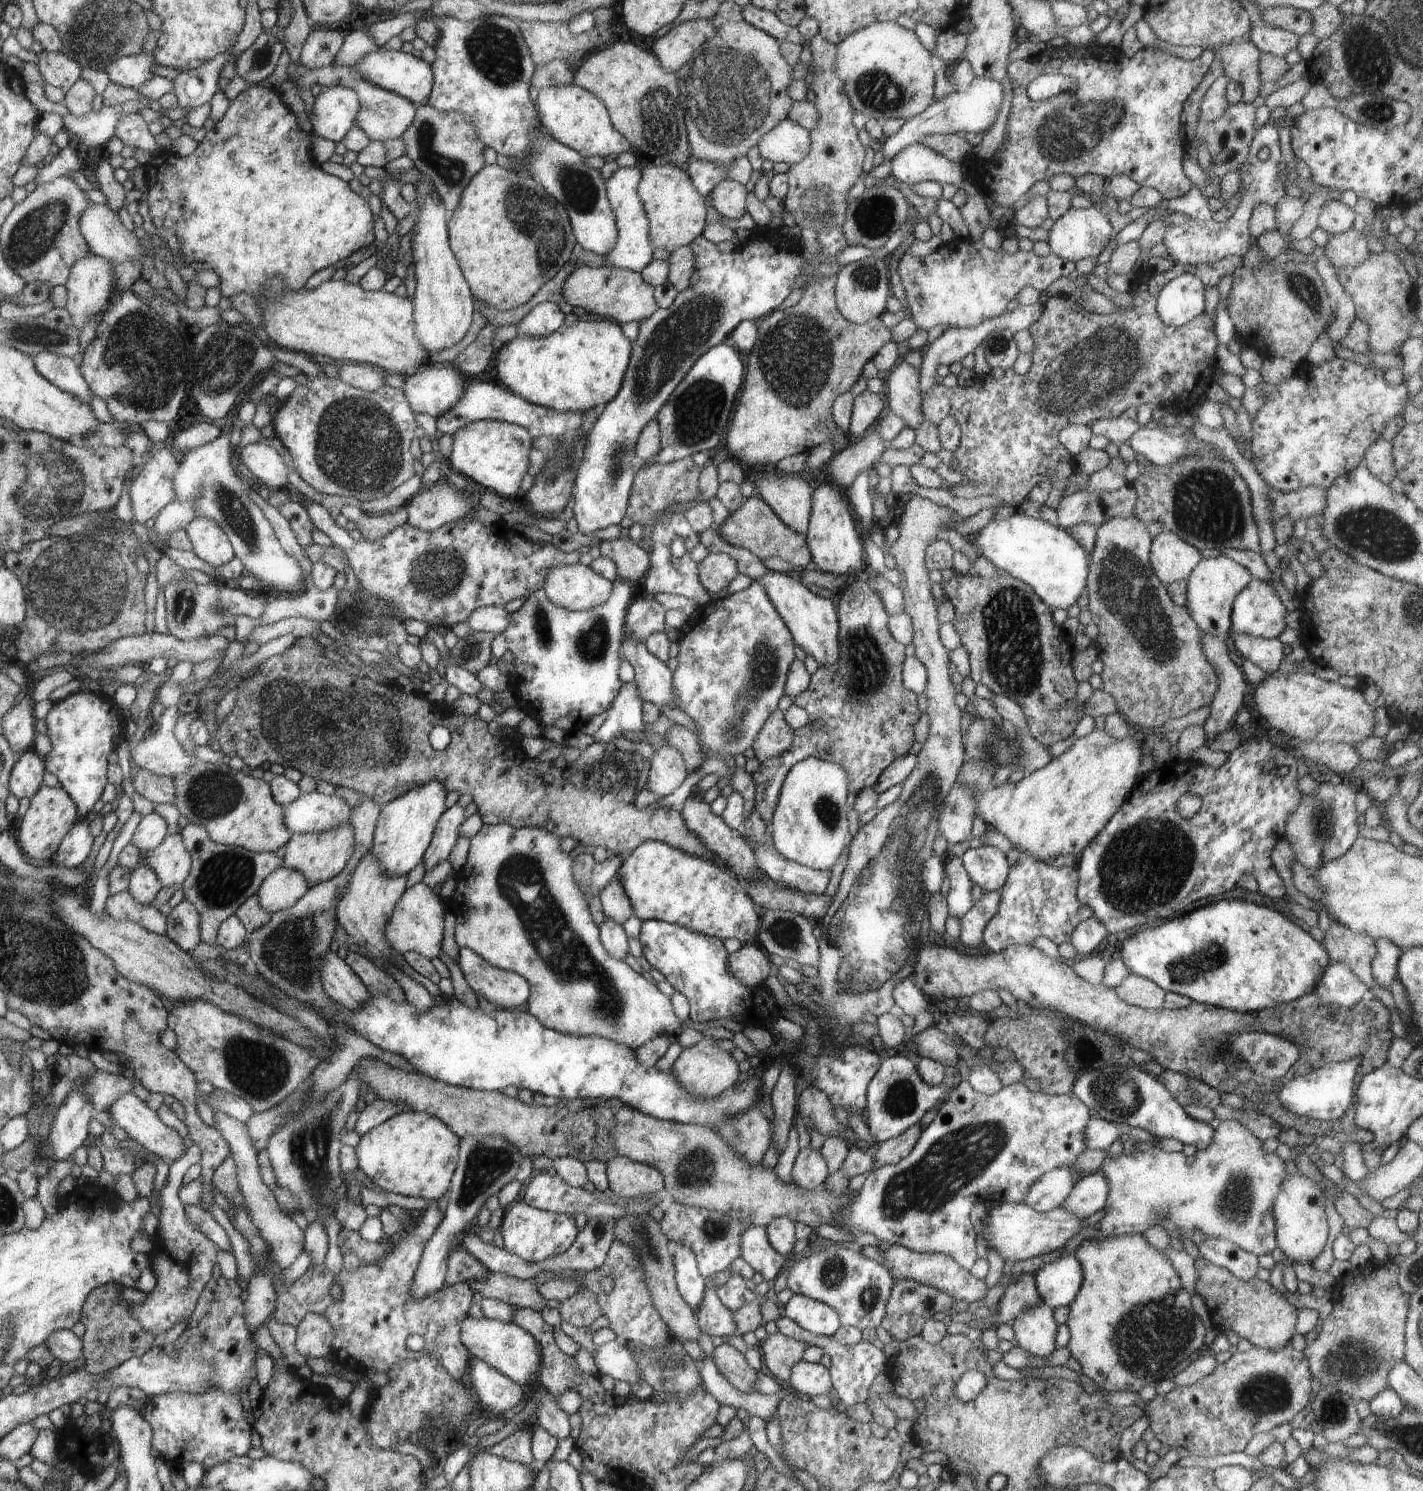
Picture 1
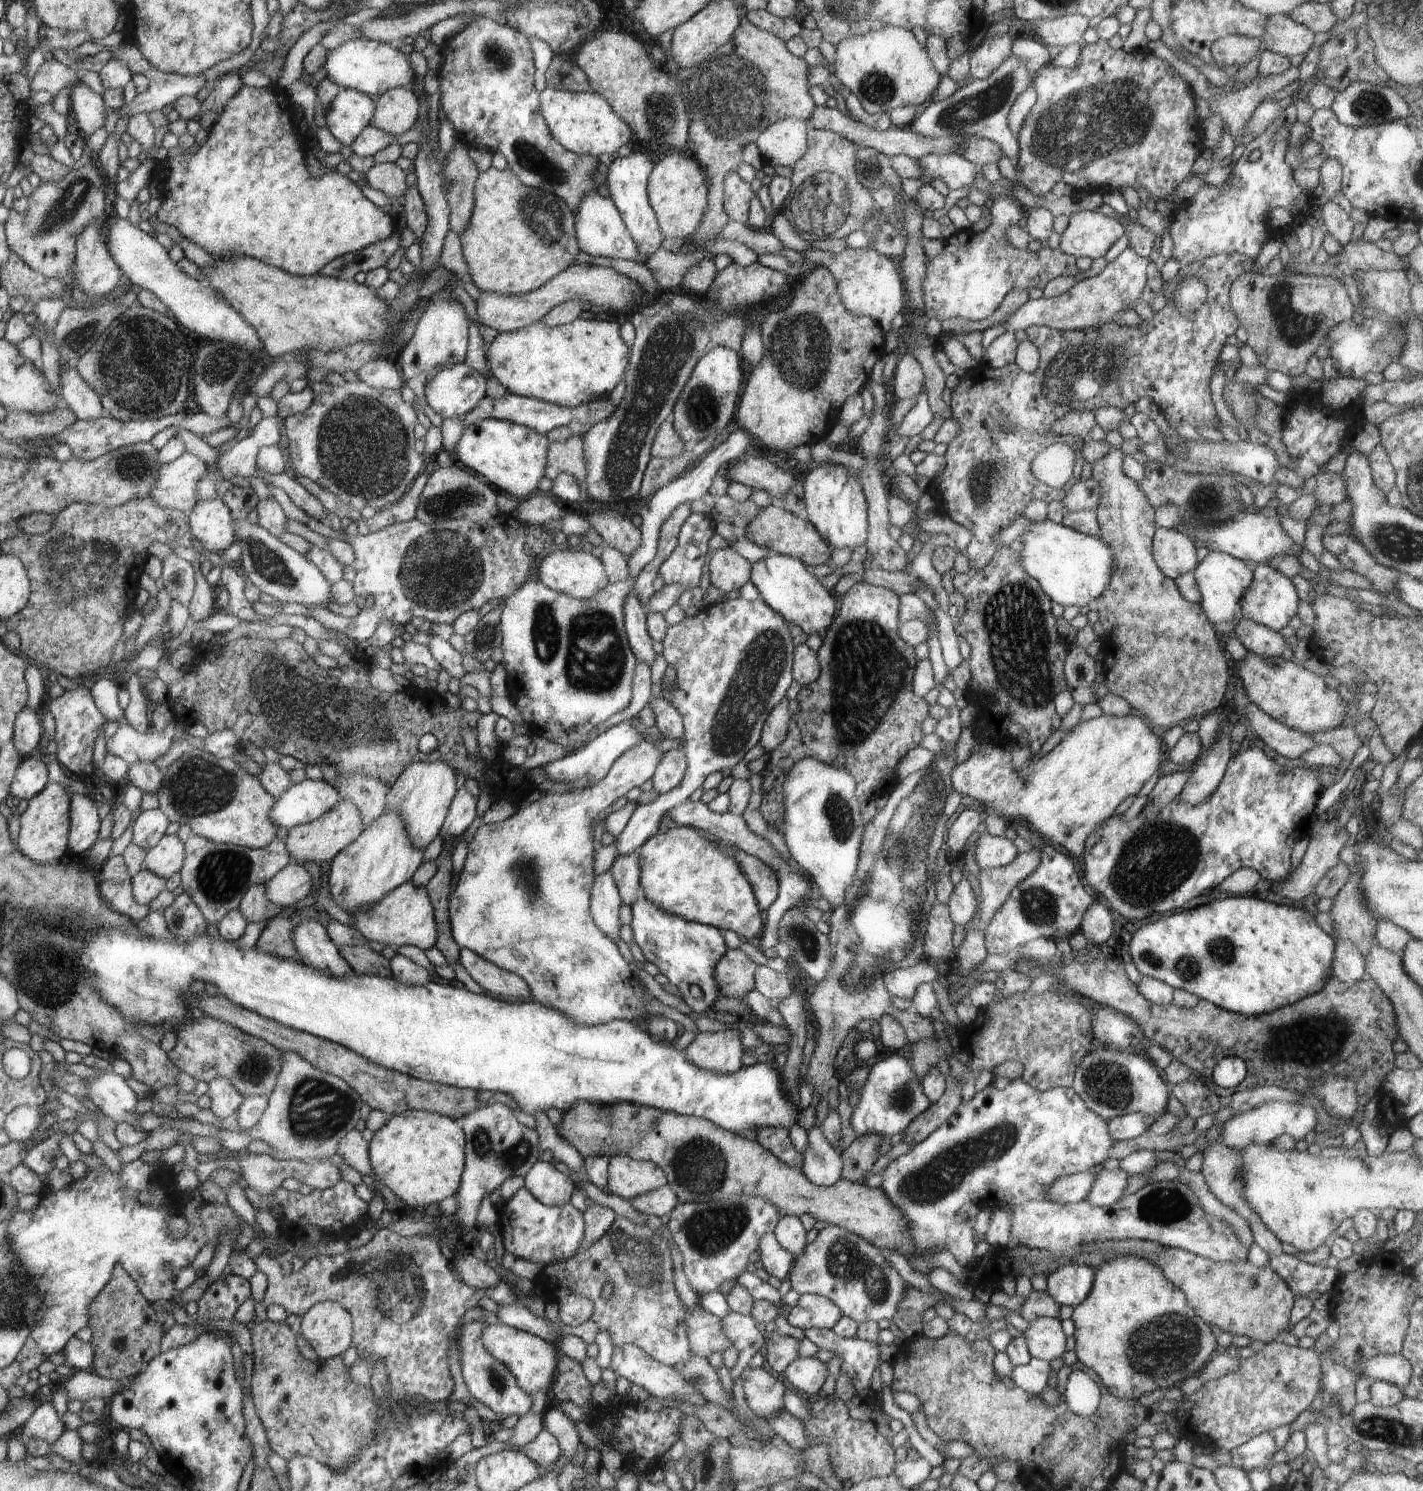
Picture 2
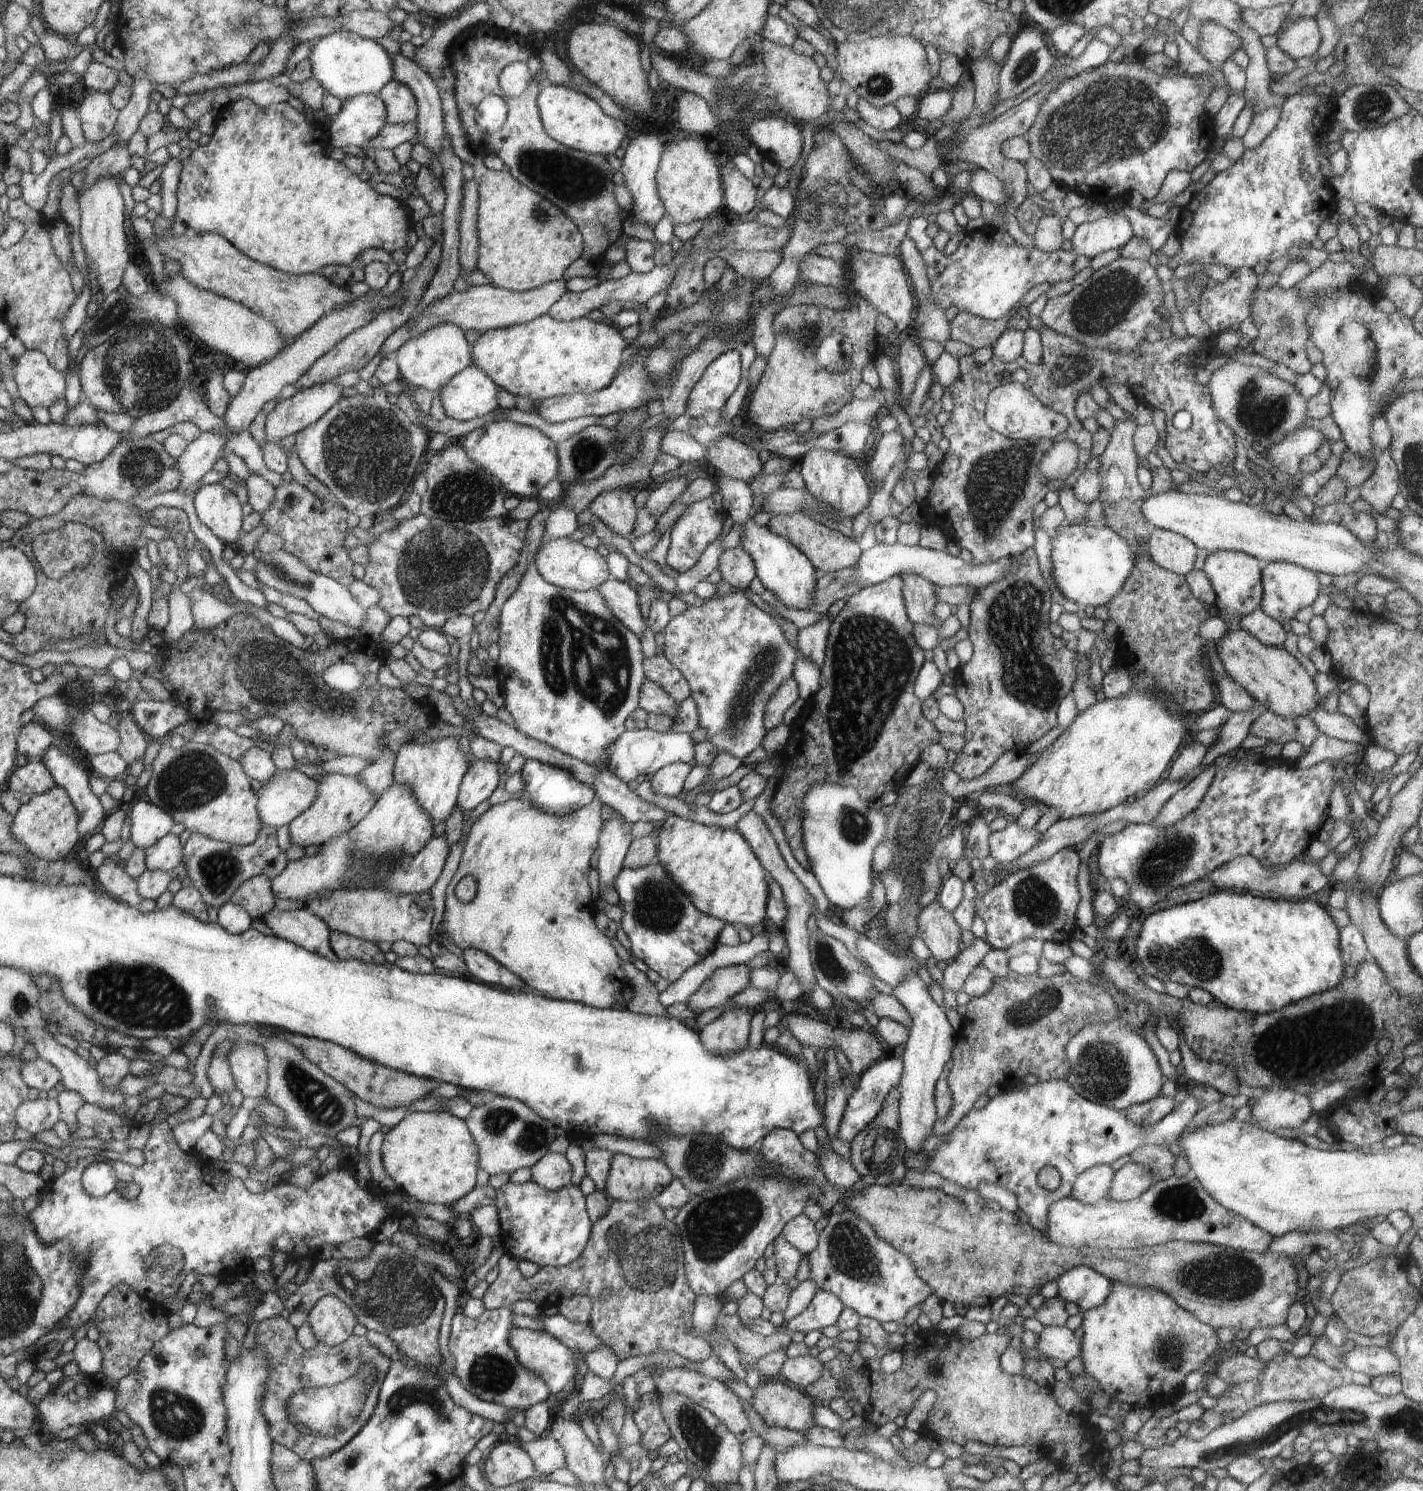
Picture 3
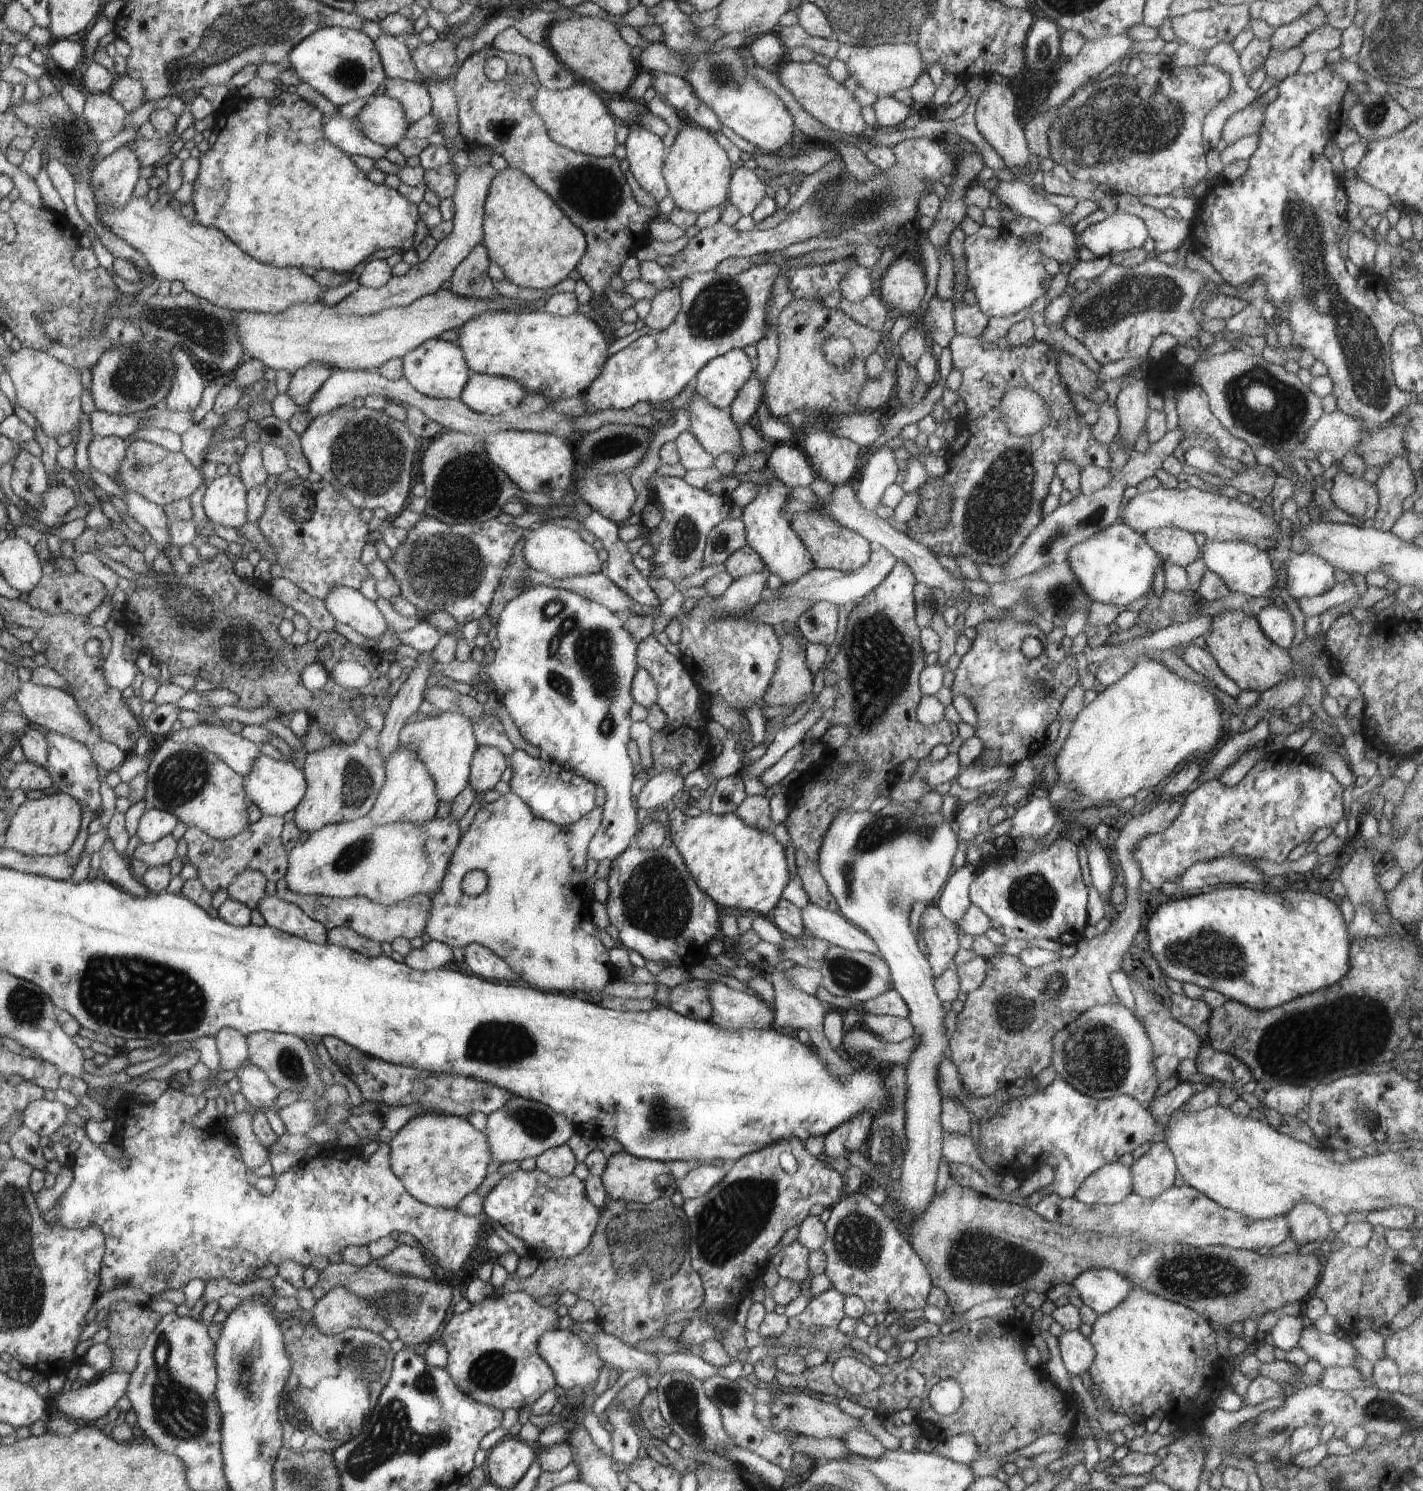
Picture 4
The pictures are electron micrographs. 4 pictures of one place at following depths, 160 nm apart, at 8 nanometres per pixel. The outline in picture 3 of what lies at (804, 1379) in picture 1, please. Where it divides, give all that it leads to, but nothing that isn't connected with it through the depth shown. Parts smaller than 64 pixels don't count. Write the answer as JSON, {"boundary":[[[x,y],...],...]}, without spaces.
{"boundary":[[[802,1356],[787,1359],[780,1370],[780,1378],[794,1386],[806,1388],[816,1382],[822,1373],[823,1364],[814,1356]]]}

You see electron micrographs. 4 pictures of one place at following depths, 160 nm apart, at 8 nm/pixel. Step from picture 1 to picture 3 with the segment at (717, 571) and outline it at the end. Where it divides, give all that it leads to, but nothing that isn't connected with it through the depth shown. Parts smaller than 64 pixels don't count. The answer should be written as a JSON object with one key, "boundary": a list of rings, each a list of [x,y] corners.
{"boundary":[[[741,545],[730,548],[720,556],[718,571],[722,579],[734,588],[747,588],[757,576],[752,556]]]}

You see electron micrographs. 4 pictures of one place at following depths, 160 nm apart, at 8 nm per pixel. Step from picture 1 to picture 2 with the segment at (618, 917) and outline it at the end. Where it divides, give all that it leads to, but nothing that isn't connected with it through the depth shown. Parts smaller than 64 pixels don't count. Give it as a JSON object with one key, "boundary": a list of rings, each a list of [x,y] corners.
{"boundary":[[[638,852],[618,856],[609,869],[614,874],[614,882],[618,884],[618,891],[622,896],[621,904],[636,902],[636,896],[641,891],[640,887],[640,858]]]}

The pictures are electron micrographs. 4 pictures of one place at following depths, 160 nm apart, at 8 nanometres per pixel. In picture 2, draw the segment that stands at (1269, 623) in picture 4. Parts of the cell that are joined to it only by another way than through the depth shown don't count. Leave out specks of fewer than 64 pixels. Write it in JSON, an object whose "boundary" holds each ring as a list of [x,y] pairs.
{"boundary":[[[1243,617],[1236,624],[1232,635],[1240,640],[1247,651],[1264,658],[1281,658],[1289,642],[1282,638],[1279,632],[1270,630],[1247,617]]]}

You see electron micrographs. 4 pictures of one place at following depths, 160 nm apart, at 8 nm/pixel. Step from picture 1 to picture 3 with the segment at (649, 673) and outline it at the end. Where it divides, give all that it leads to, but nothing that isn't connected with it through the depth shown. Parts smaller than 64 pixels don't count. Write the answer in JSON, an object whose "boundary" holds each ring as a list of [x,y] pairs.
{"boundary":[[[610,578],[602,582],[596,590],[602,594],[602,598],[606,599],[613,614],[641,639],[647,625],[640,612],[638,594],[634,588],[628,582]]]}

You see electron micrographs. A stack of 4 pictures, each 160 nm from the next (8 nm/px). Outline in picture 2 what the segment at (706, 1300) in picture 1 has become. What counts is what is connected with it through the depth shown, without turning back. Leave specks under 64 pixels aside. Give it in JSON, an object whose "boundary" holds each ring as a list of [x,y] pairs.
{"boundary":[[[730,1312],[726,1318],[722,1319],[724,1334],[736,1350],[738,1350],[737,1364],[730,1371],[734,1382],[741,1377],[757,1352],[763,1352],[767,1346],[767,1333],[758,1330],[758,1322],[749,1315],[742,1315]]]}

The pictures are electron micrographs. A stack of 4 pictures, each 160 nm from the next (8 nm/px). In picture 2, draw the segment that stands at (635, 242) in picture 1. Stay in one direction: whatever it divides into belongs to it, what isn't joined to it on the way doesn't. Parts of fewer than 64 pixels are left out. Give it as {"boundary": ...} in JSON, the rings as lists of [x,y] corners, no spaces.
{"boundary":[[[632,152],[626,158],[616,158],[610,164],[608,176],[606,176],[612,202],[620,212],[624,225],[632,234],[632,238],[638,246],[638,254],[642,258],[652,256],[656,250],[661,248],[661,244],[665,240],[661,224],[658,223],[657,212],[653,210],[649,200],[649,180],[653,170],[652,154]]]}

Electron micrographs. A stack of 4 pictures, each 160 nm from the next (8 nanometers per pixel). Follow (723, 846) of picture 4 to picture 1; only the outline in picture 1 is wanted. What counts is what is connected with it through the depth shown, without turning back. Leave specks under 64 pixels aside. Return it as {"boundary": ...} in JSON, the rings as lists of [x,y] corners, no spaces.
{"boundary":[[[648,841],[637,846],[630,856],[623,858],[617,877],[620,886],[630,899],[634,915],[638,916],[642,922],[650,919],[664,921],[722,941],[738,939],[743,944],[756,936],[756,930],[761,924],[756,914],[755,902],[749,897],[747,890],[744,890],[744,884],[738,880],[730,868],[686,854],[660,841]]]}

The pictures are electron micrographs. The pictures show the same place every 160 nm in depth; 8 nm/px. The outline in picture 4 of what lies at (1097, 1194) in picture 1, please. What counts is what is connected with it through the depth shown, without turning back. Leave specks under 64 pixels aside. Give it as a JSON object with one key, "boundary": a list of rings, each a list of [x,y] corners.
{"boundary":[[[1165,1142],[1153,1143],[1148,1151],[1130,1165],[1132,1193],[1156,1198],[1174,1186],[1178,1172],[1174,1156]]]}

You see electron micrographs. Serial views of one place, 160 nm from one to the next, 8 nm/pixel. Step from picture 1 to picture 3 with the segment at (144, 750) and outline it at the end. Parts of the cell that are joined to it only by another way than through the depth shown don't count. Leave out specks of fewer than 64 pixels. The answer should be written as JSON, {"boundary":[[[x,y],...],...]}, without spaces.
{"boundary":[[[53,695],[40,698],[37,706],[32,706],[35,721],[42,723],[56,735],[70,734],[78,741],[78,747],[84,750],[88,756],[97,756],[108,752],[117,752],[120,746],[120,734],[108,723],[104,724],[96,718],[93,712],[87,708],[83,710],[83,705],[68,704],[62,696]]]}

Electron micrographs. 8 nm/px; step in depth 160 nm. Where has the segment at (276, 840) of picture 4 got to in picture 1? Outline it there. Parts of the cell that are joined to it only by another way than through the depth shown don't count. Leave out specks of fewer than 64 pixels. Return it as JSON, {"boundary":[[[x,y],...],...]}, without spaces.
{"boundary":[[[190,823],[180,832],[185,846],[192,855],[193,866],[189,878],[184,882],[183,894],[198,911],[202,942],[217,944],[217,933],[221,925],[232,917],[250,897],[257,894],[262,881],[284,864],[274,853],[257,853],[242,847],[231,847],[215,843],[205,827]]]}

